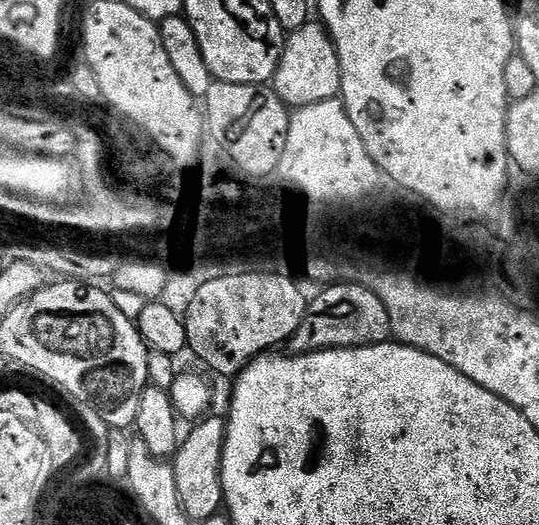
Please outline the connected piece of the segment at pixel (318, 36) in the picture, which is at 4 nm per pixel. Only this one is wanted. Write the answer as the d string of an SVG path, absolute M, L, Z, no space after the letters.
M309 20L301 28L290 31L283 43L283 51L277 64L277 72L273 79L273 89L277 92L279 99L289 108L308 106L309 104L321 104L321 100L339 98L341 94L341 60L337 56L335 41L331 39L331 33L322 21Z

